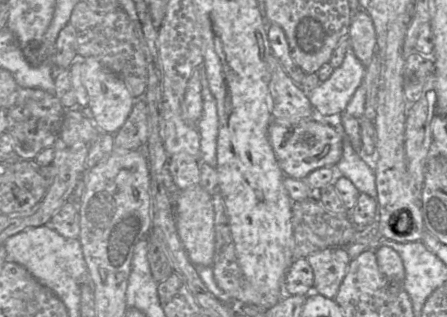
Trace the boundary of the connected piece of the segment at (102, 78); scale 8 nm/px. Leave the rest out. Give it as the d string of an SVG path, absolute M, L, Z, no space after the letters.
M87 57L82 64L82 82L88 93L88 107L91 109L95 124L101 132L116 134L128 118L135 99L123 80L106 69L94 57Z

